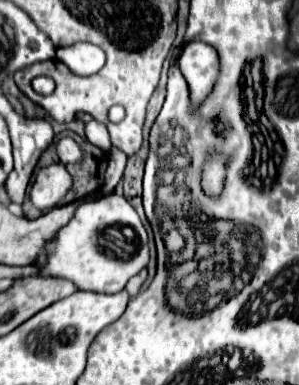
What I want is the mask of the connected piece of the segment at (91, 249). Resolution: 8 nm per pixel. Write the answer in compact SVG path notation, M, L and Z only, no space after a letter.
M110 195L102 197L100 201L80 205L76 209L76 215L72 217L72 223L60 229L58 237L46 247L44 261L40 259L40 273L42 275L54 275L74 281L82 291L96 291L96 293L116 293L122 291L130 277L134 277L142 267L148 265L148 235L146 229L134 211L134 207L122 197L122 195Z

